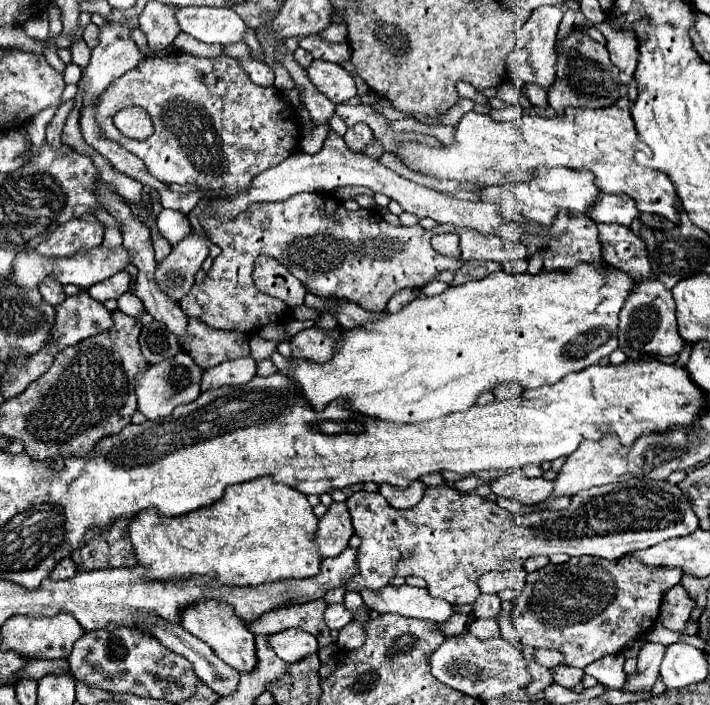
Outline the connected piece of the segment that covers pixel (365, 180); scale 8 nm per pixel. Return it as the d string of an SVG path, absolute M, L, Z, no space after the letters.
M334 130L328 132L324 146L318 154L310 156L306 152L294 152L282 164L260 172L252 180L252 184L246 192L238 192L238 194L232 194L226 198L212 200L210 206L214 208L214 214L218 216L218 220L234 220L240 212L244 212L254 202L280 202L280 200L286 200L300 192L330 192L334 188L342 188L342 186L366 186L378 194L386 194L390 200L396 200L406 212L416 214L418 218L428 216L428 218L436 220L438 224L450 222L458 228L472 228L480 234L494 234L500 224L506 224L506 220L500 218L496 204L486 204L480 200L478 202L458 200L454 196L446 196L446 194L434 190L434 188L420 186L412 180L406 180L400 174L396 174L394 170L380 164L376 158L370 158L366 152L352 152L344 144L342 136L338 136Z

